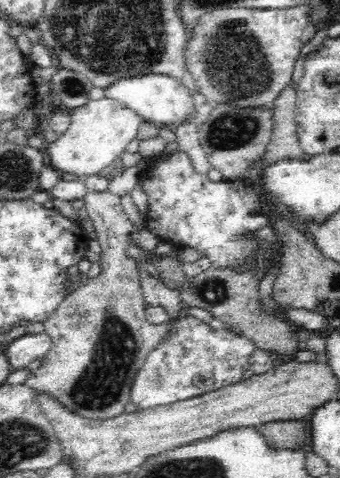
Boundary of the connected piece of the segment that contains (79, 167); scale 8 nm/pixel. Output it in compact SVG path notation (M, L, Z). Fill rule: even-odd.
M98 95L84 107L72 109L68 113L70 113L70 125L52 145L46 145L46 155L48 163L54 169L76 177L106 173L106 169L112 167L116 159L120 159L126 145L132 139L136 139L138 129L144 123L144 119L136 115L136 111L128 109L122 101L110 97L100 99Z

